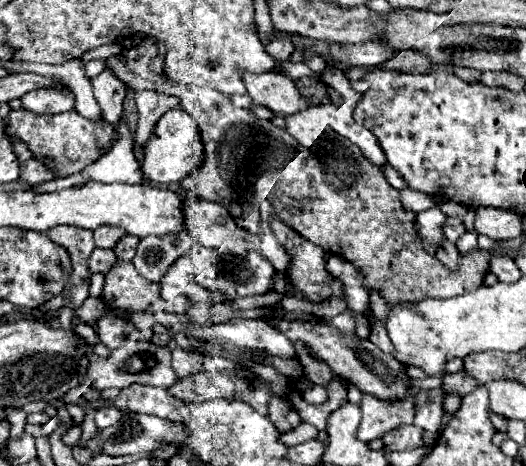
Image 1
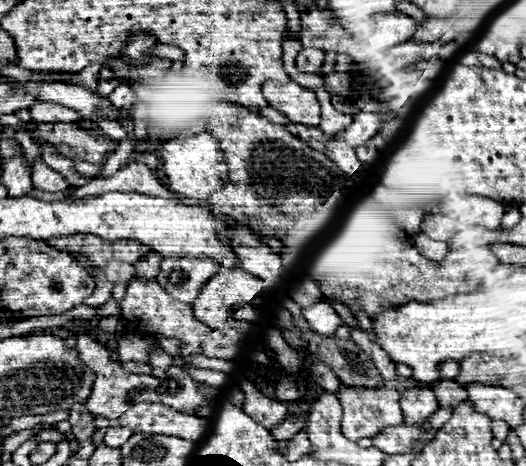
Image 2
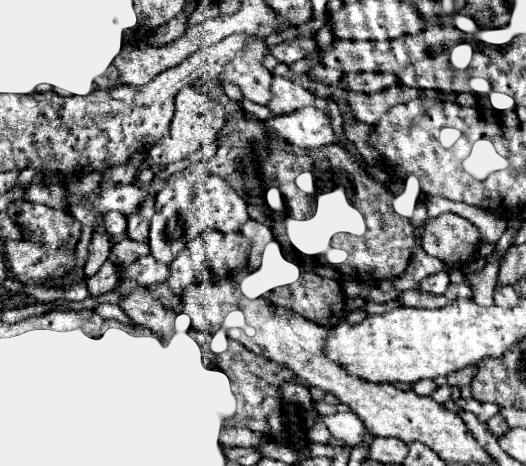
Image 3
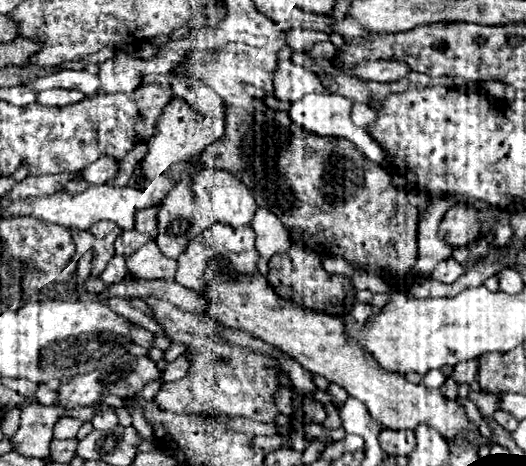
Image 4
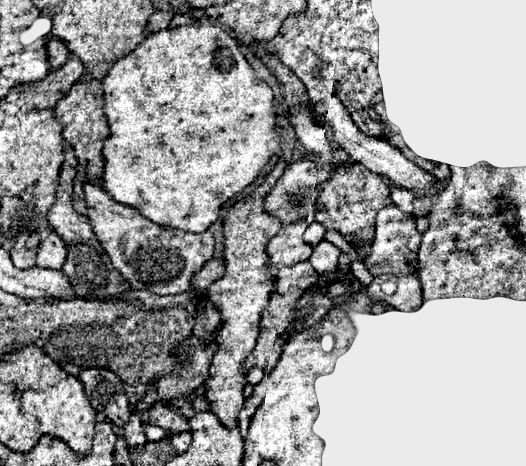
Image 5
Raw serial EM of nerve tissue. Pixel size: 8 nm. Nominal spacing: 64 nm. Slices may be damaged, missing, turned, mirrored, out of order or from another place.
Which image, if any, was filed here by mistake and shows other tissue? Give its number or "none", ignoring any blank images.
5

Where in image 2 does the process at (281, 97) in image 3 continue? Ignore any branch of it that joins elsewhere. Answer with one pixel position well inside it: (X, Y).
(301, 107)

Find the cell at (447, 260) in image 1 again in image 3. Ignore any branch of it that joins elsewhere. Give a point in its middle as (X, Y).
(437, 284)

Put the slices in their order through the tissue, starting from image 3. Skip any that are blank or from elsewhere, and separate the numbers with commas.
3, 4, 1, 2

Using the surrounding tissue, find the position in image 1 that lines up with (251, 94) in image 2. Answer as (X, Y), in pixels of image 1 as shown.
(229, 79)

